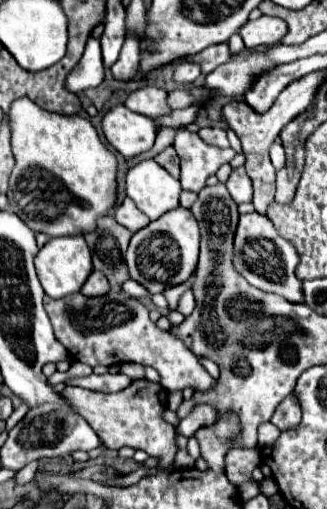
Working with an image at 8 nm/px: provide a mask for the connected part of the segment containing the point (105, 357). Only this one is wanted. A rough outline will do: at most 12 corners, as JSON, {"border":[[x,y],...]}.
{"border":[[117,289],[45,297],[57,341],[91,367],[151,365],[167,391],[215,379]]}

